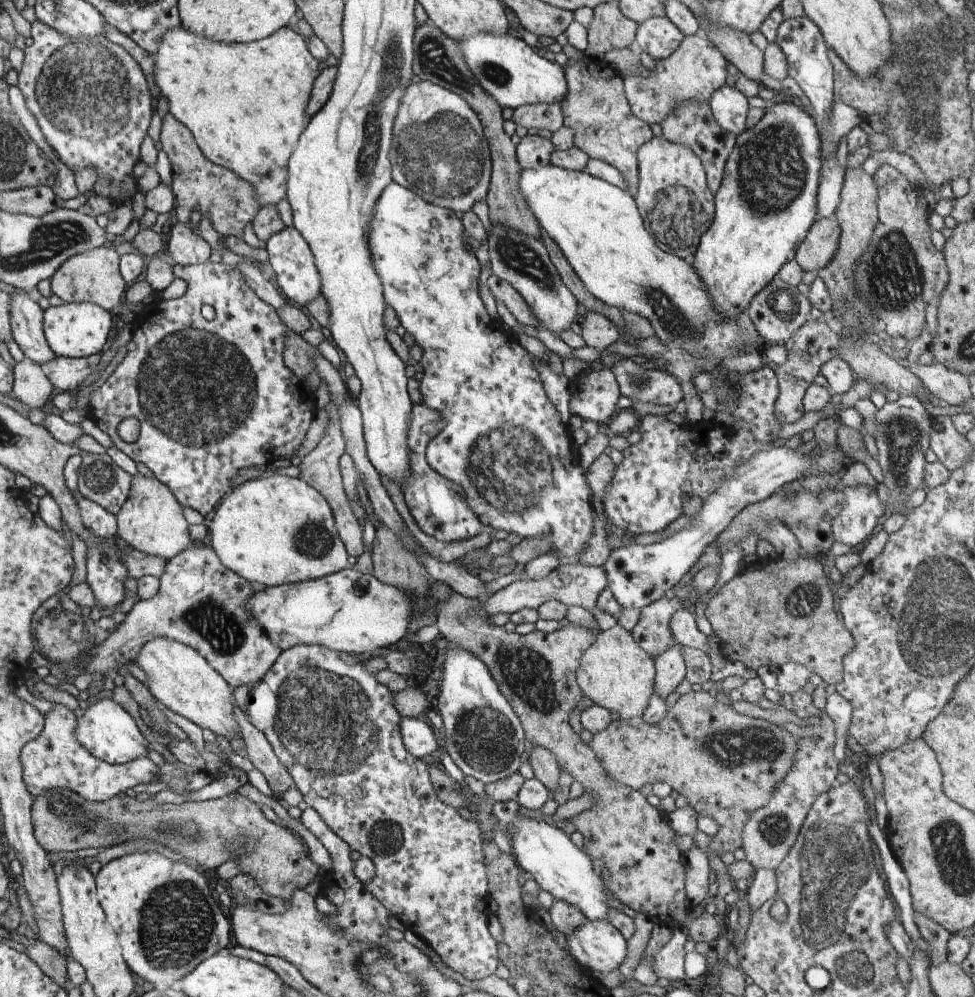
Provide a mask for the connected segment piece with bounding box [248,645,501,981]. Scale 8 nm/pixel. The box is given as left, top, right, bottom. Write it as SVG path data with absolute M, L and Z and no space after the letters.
M296 645L285 650L277 658L273 668L265 674L260 682L253 684L250 691L251 701L248 706L250 722L272 745L280 762L290 771L295 786L303 794L303 800L308 807L318 811L326 824L352 847L360 852L362 857L368 857L375 866L375 877L372 882L364 885L375 895L384 908L388 909L391 915L397 917L406 929L412 930L418 935L438 956L445 966L452 968L454 972L462 974L464 978L473 981L481 981L494 975L496 969L501 965L498 959L497 942L492 938L488 930L489 916L492 914L488 909L490 899L488 892L488 879L483 860L483 840L481 839L481 828L474 820L465 820L458 811L442 802L429 777L429 767L421 758L411 755L404 746L400 732L400 713L393 703L393 693L378 683L375 674L369 672L365 663L368 660L360 661L352 653L336 652L318 645Z

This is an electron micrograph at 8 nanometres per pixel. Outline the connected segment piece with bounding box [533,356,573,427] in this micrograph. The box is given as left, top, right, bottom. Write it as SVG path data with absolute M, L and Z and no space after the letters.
M533 356L534 366L539 372L544 390L550 402L556 407L559 412L562 422L570 427L570 416L573 414L569 409L569 400L571 392L569 391L569 380L565 376L558 376L552 372L548 364L544 364L542 360L538 360Z

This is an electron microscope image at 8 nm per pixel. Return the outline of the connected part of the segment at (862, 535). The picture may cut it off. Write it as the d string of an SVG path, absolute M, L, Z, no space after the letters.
M866 485L845 487L845 503L832 523L833 537L854 548L867 543L884 514L884 507L875 488Z

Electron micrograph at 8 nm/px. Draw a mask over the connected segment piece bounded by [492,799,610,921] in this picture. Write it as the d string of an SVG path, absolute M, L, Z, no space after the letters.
M515 800L498 802L493 805L493 814L508 829L511 825L511 833L509 833L510 845L512 847L512 855L523 873L532 875L542 890L550 892L554 899L560 901L568 901L571 905L576 905L588 921L606 921L607 913L610 907L605 901L605 894L608 891L605 887L604 877L598 876L593 871L593 865L588 855L578 846L573 844L569 836L558 828L558 826L546 822L541 816L532 818L520 813L521 805Z

